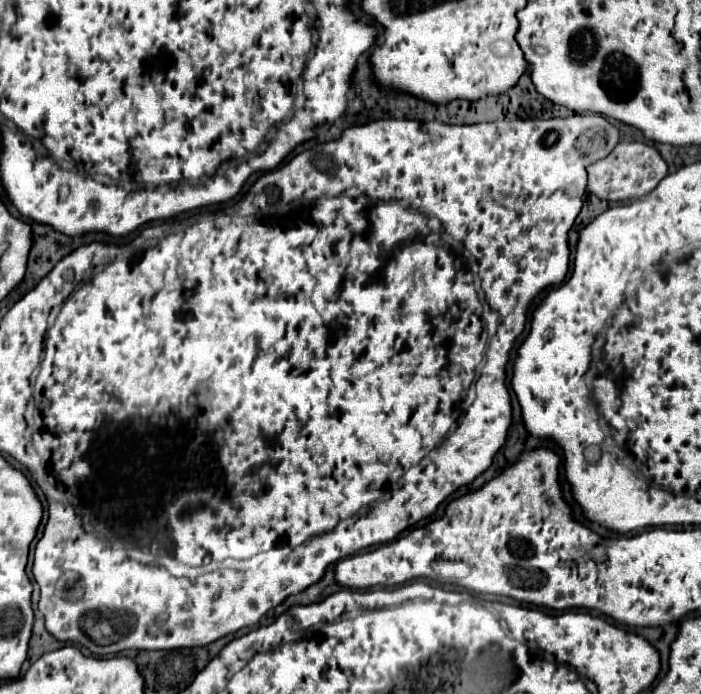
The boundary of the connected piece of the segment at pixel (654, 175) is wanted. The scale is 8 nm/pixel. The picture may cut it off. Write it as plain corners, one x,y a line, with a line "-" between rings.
625,140
620,141
617,148
607,158
589,166
587,172
589,172
587,190
591,194
595,194
601,200
619,202
619,200
641,198
643,194
651,192
659,184
659,180
663,180
667,176
667,164
651,144

